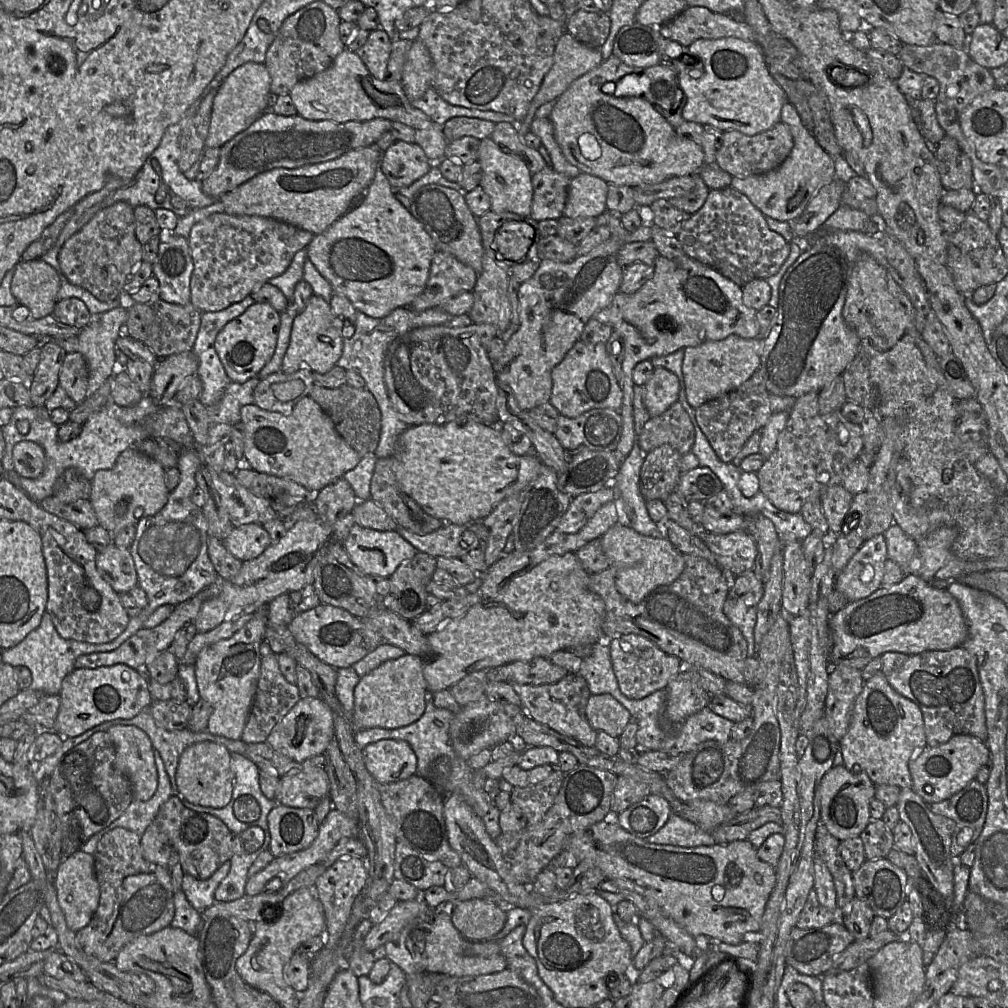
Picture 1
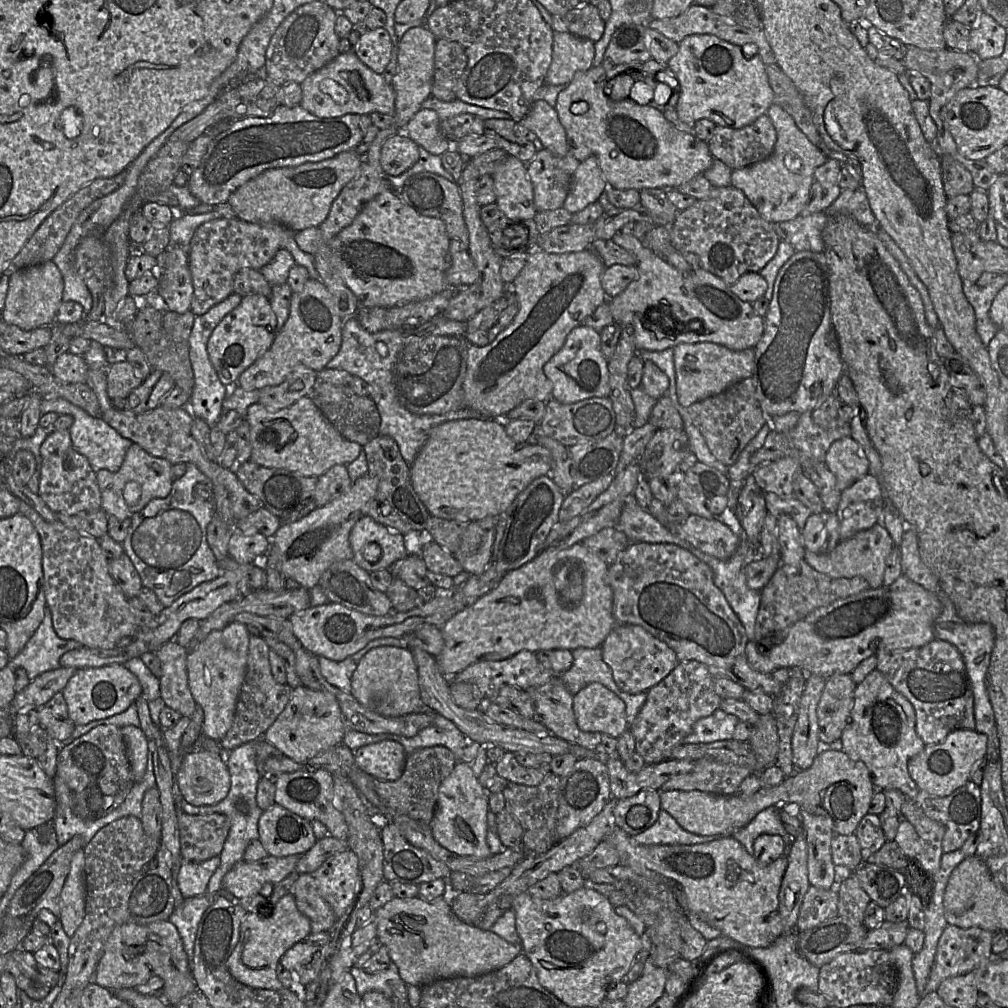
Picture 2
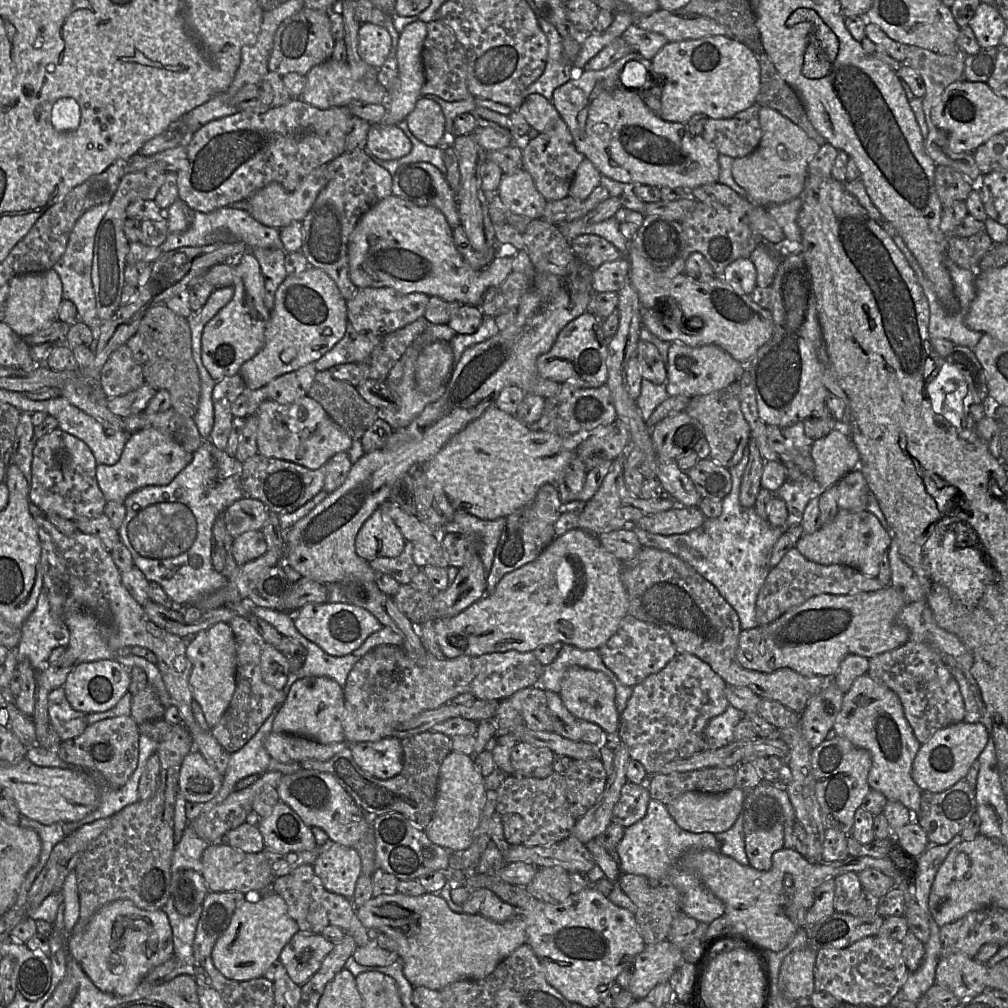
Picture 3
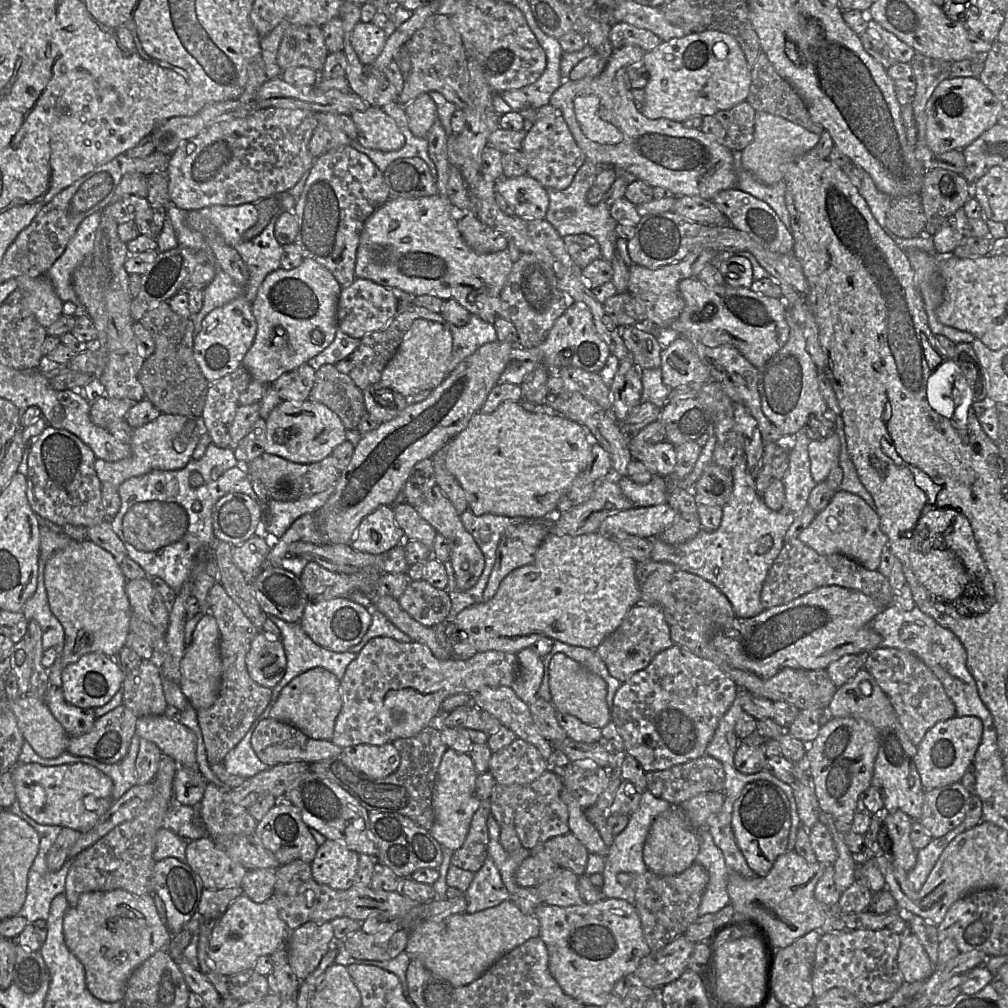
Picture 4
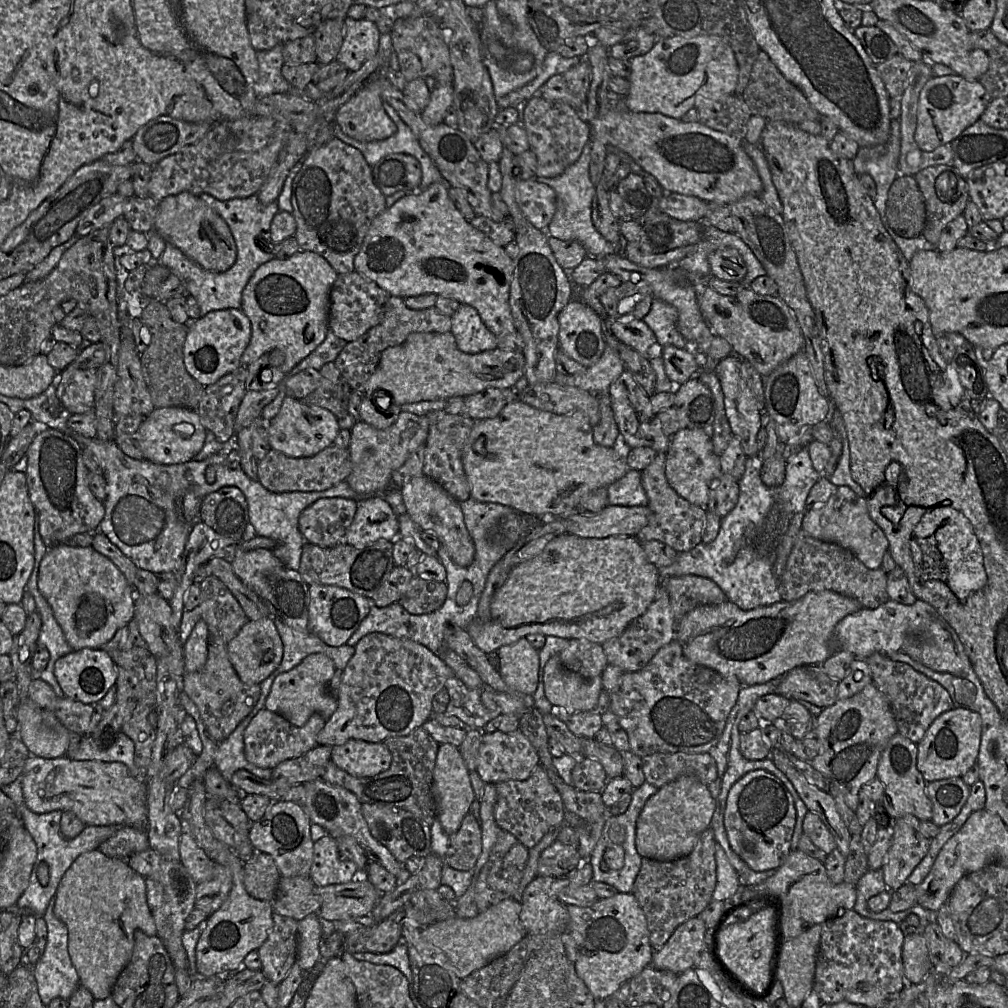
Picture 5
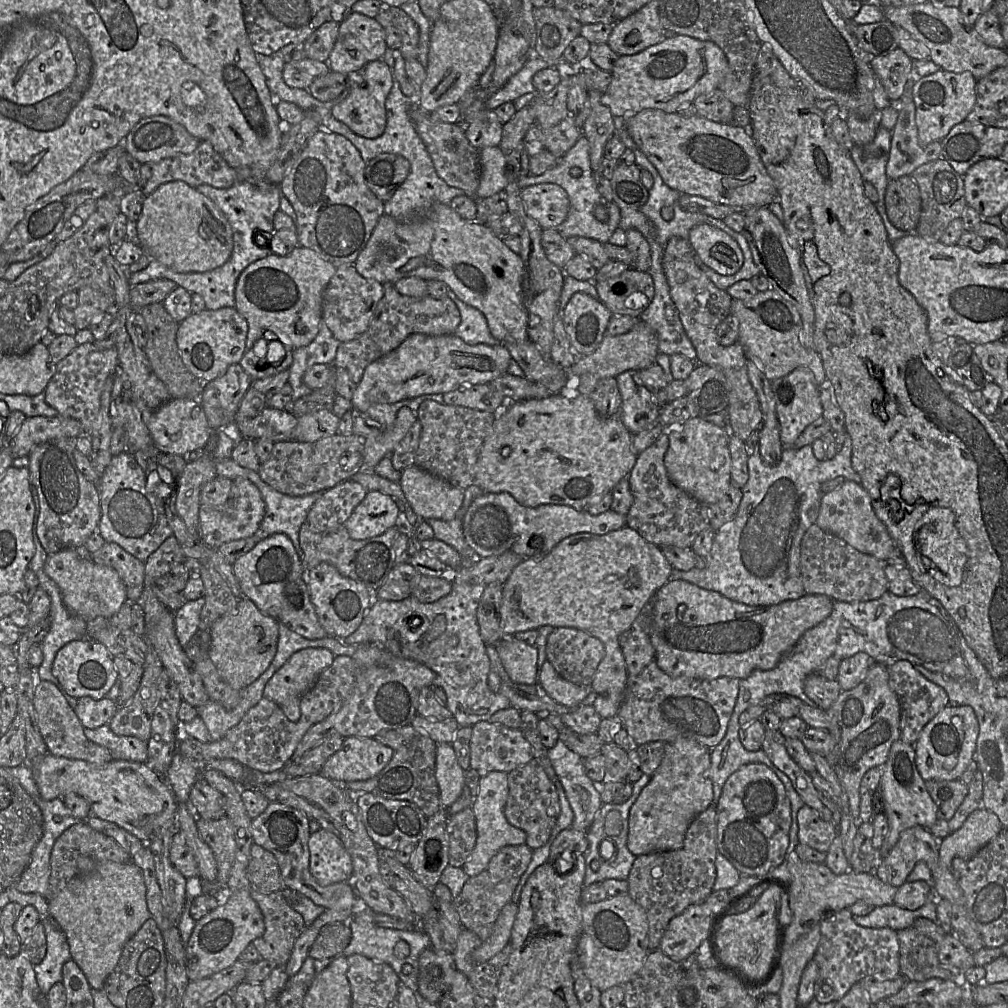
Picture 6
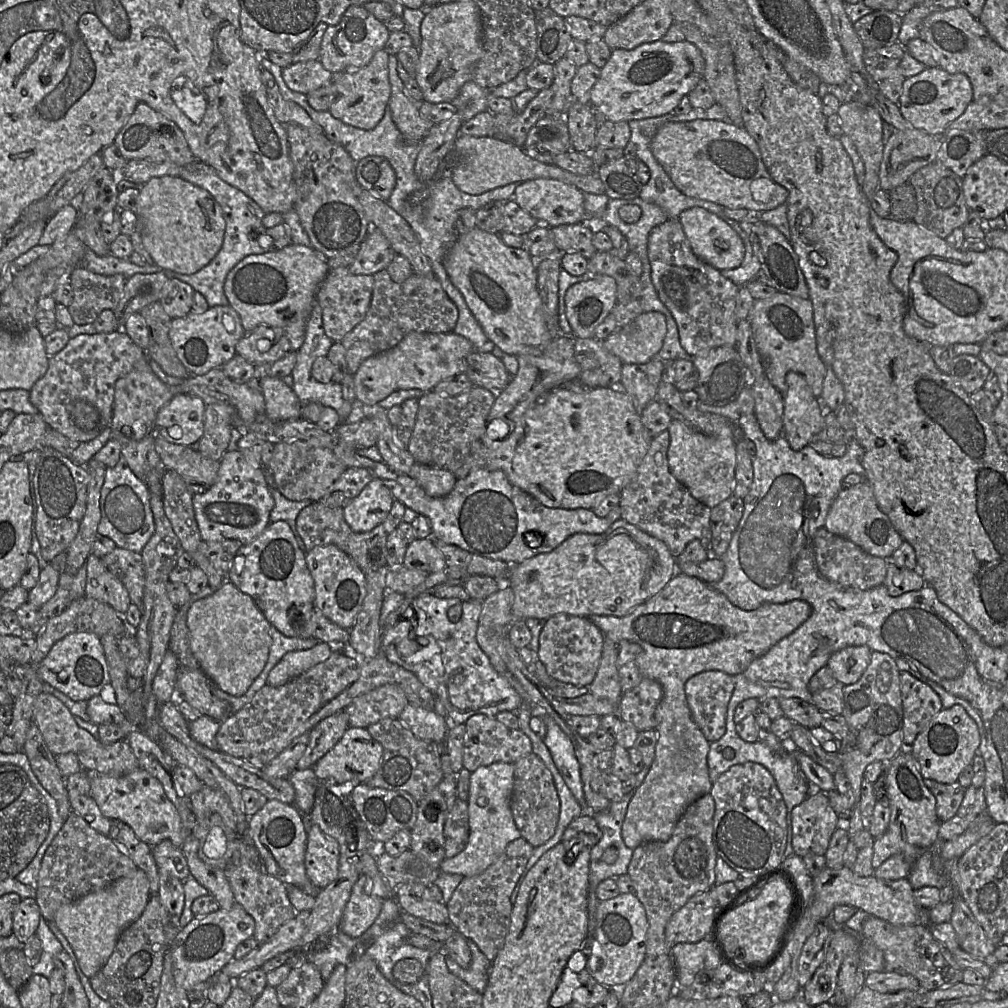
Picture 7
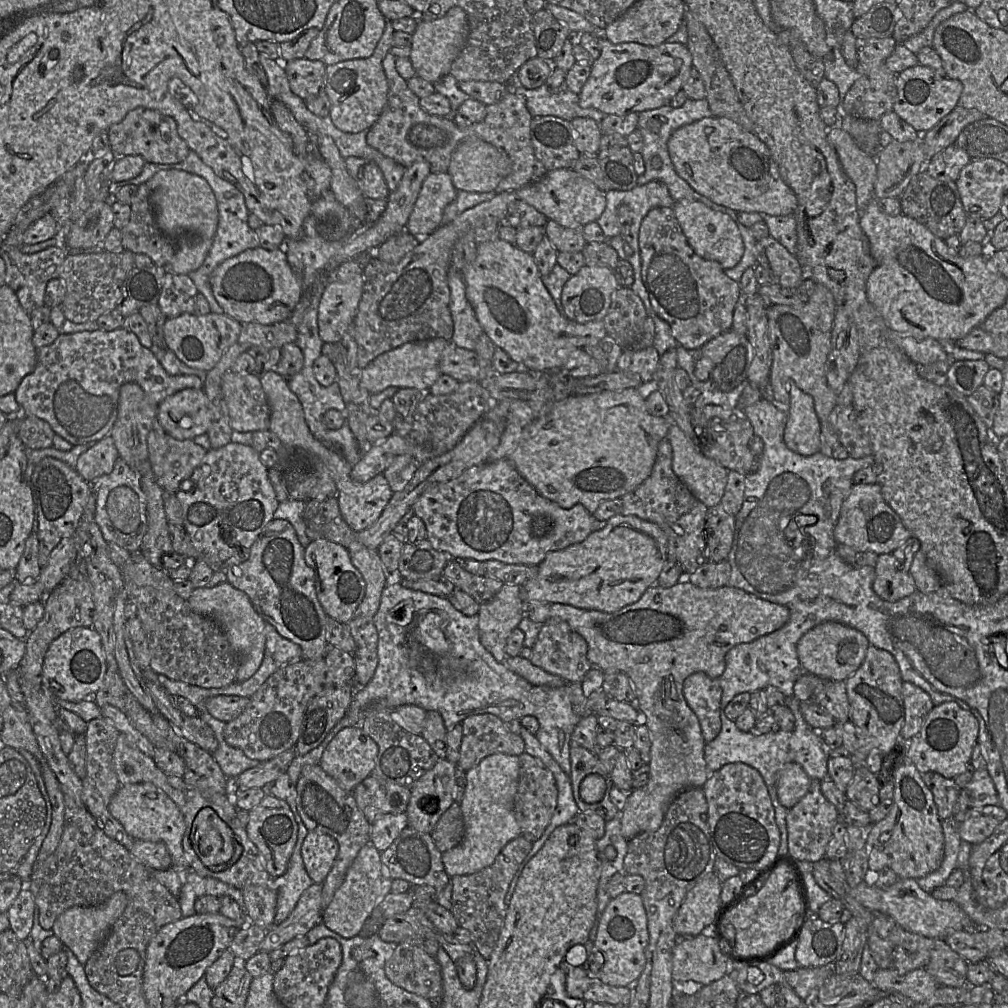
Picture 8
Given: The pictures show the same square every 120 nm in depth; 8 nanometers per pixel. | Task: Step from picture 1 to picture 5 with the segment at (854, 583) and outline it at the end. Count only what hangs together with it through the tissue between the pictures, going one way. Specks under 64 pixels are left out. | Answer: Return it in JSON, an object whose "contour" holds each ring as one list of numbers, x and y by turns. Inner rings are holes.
{"contour":[[839,486,825,504,806,510,802,530,817,540,835,543,851,551,869,569,881,567,889,548,884,532,870,517,866,500,848,486]]}

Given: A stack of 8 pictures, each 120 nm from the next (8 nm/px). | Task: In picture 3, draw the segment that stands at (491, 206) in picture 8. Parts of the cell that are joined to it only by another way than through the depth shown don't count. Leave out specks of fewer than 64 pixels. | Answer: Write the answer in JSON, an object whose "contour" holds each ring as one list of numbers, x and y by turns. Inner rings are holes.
{"contour":[[422,316,398,330,381,336,378,345,364,362,335,365,329,371,334,378,347,381,355,387,365,379,385,381,395,363,429,325,430,322]]}

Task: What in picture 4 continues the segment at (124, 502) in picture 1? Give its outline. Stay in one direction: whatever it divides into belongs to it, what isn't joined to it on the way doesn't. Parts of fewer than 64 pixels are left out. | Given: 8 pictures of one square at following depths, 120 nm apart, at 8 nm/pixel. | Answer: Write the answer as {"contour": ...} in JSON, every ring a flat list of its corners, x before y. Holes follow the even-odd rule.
{"contour":[[161,413,156,419,135,428,130,443,131,454,122,460,107,462,96,458,94,468,104,490,117,491,127,479,144,475,151,470,179,470,192,459,201,435,208,433,201,417,186,417]]}

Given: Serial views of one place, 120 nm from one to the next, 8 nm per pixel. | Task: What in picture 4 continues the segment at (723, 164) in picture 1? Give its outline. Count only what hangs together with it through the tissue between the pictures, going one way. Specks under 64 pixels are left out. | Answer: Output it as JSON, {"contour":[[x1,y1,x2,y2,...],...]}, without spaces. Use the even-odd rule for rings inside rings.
{"contour":[[747,102,705,116,700,130,731,151,743,151,754,138,756,111]]}

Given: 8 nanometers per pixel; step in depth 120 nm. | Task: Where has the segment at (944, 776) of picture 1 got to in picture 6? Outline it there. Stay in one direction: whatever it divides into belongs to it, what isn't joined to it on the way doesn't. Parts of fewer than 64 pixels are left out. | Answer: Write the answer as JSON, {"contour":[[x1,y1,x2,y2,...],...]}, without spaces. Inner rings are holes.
{"contour":[[946,706,936,714,922,729,914,743,915,762,924,781,957,780,973,760,979,735,979,724,972,707]]}

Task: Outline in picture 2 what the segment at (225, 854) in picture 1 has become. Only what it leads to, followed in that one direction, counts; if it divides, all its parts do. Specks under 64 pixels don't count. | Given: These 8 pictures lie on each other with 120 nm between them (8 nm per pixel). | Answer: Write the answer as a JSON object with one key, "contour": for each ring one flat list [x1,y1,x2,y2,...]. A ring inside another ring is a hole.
{"contour":[[177,808,177,822,183,861,200,863,220,856,230,831,226,815,189,815]]}

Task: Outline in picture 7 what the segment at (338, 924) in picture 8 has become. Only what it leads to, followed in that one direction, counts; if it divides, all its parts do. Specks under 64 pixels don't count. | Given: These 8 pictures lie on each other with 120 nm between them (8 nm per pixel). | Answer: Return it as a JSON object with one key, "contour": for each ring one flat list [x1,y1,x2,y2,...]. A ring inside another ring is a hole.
{"contour":[[360,875,345,906,338,929,351,938,359,938,379,915,384,899,367,894,364,885,367,876]]}

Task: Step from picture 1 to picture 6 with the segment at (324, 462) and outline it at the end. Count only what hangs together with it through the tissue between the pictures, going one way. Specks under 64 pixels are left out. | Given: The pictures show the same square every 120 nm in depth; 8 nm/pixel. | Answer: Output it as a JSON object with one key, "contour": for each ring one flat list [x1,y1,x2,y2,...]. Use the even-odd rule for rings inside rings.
{"contour":[[322,409,299,416,292,433,292,440,314,442,338,433,340,418,329,409]]}

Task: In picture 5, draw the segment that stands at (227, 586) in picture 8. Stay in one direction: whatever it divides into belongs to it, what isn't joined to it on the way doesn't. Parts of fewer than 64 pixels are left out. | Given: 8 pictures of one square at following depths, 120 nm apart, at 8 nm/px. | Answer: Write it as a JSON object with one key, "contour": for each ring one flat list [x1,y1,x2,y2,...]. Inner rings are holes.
{"contour":[[271,616,249,620,228,644,228,656,236,673,246,684,260,684,281,663,283,642]]}

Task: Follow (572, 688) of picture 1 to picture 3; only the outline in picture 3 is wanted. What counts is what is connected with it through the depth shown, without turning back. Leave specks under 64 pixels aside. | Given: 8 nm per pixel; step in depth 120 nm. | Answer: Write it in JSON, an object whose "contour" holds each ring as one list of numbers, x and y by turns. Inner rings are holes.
{"contour":[[545,691,548,709,553,721,553,732,564,738,600,745,603,729,597,724,574,717,564,706,559,693]]}

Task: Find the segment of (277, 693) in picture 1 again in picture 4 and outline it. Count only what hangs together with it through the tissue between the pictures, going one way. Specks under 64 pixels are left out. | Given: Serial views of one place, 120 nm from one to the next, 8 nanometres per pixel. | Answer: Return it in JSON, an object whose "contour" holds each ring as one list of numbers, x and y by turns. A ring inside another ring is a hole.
{"contour":[[217,582,209,590,206,613,217,622,220,634,219,651,222,661,222,677,218,697,214,704,197,711,209,765,223,761,224,757,243,739,254,721,269,705,272,689,256,683,246,667,246,656,251,642,260,631,243,614,238,605,227,595,223,586]]}

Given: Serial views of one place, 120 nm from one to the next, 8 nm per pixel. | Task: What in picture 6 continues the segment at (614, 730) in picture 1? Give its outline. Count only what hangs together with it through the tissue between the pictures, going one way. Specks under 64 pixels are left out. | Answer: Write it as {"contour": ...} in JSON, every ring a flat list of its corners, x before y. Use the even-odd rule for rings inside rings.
{"contour":[[547,660,539,670,537,683,554,701,568,708,578,707,592,692,590,685,577,685,562,678]]}

